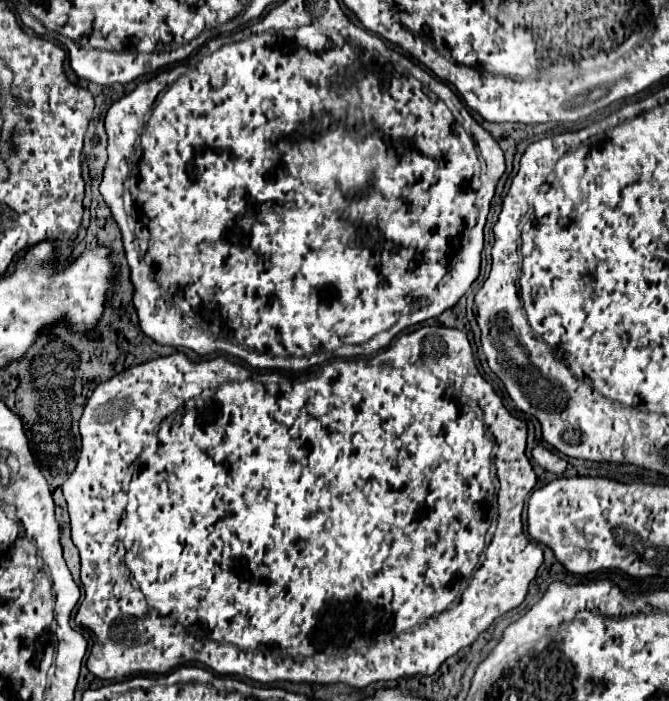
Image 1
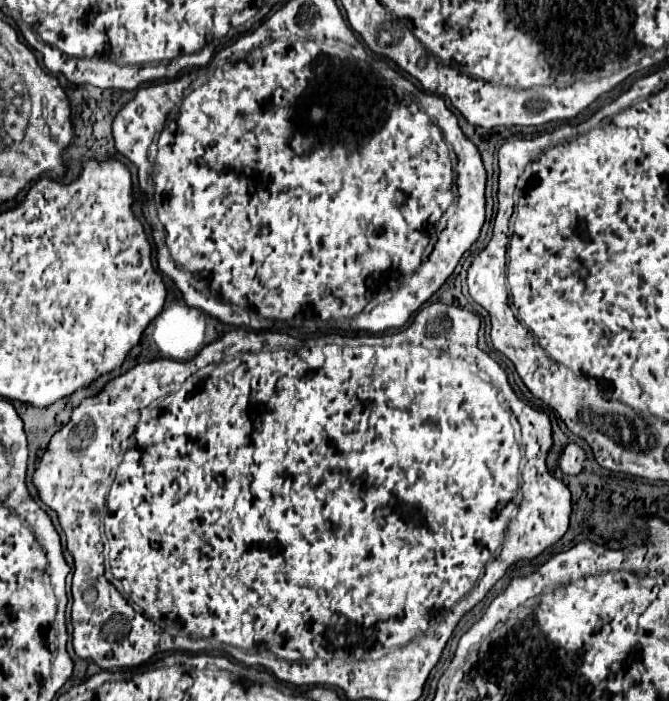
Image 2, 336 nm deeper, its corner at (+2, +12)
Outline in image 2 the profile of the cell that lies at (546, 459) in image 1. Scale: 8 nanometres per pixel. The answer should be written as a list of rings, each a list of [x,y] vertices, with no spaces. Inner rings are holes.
[[[569,444],[563,450],[559,464],[565,474],[579,474],[583,470],[583,460],[585,460],[585,452],[577,444]]]

